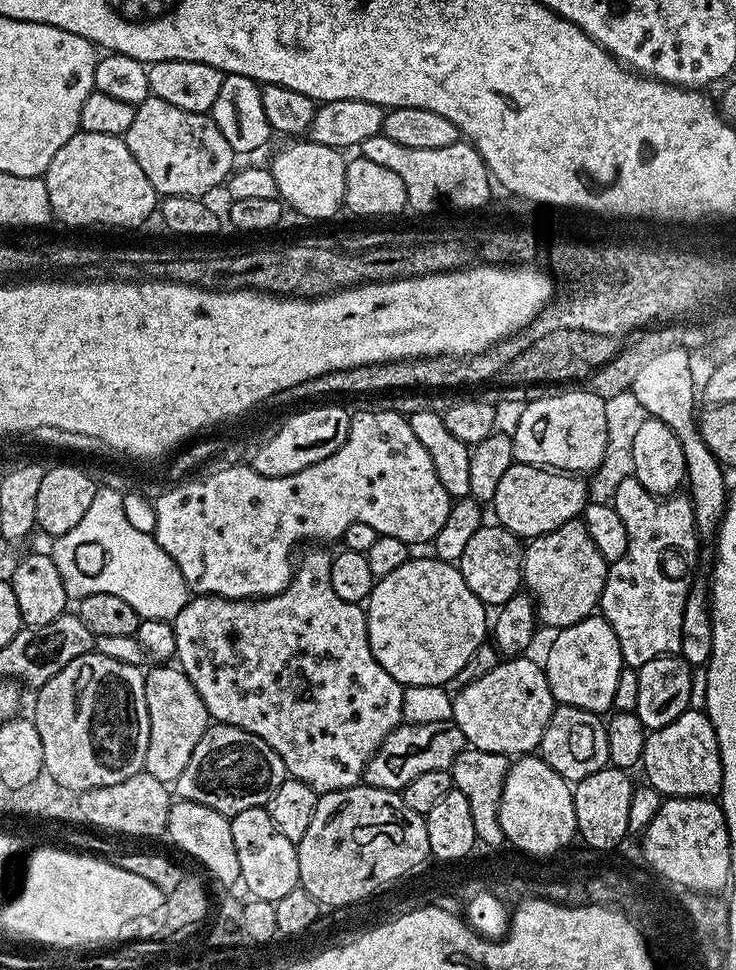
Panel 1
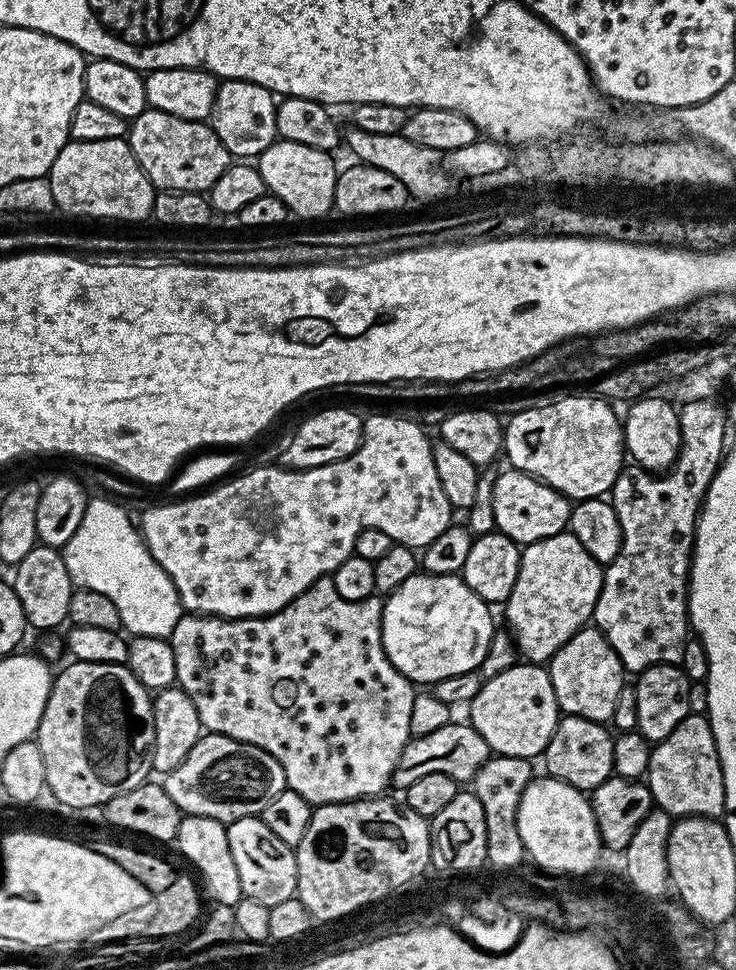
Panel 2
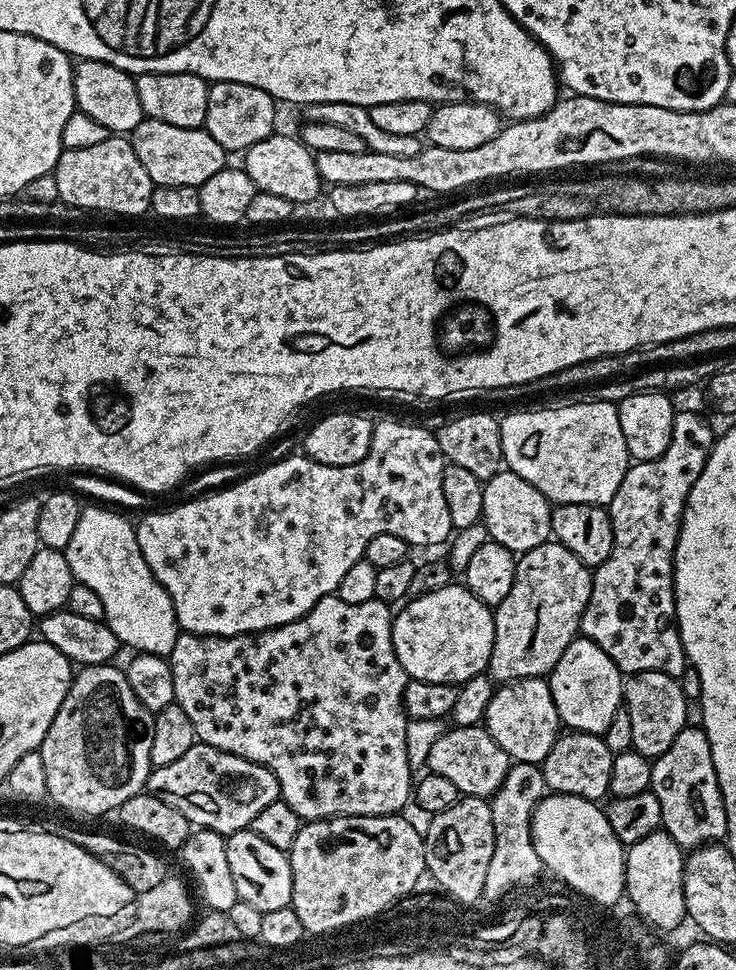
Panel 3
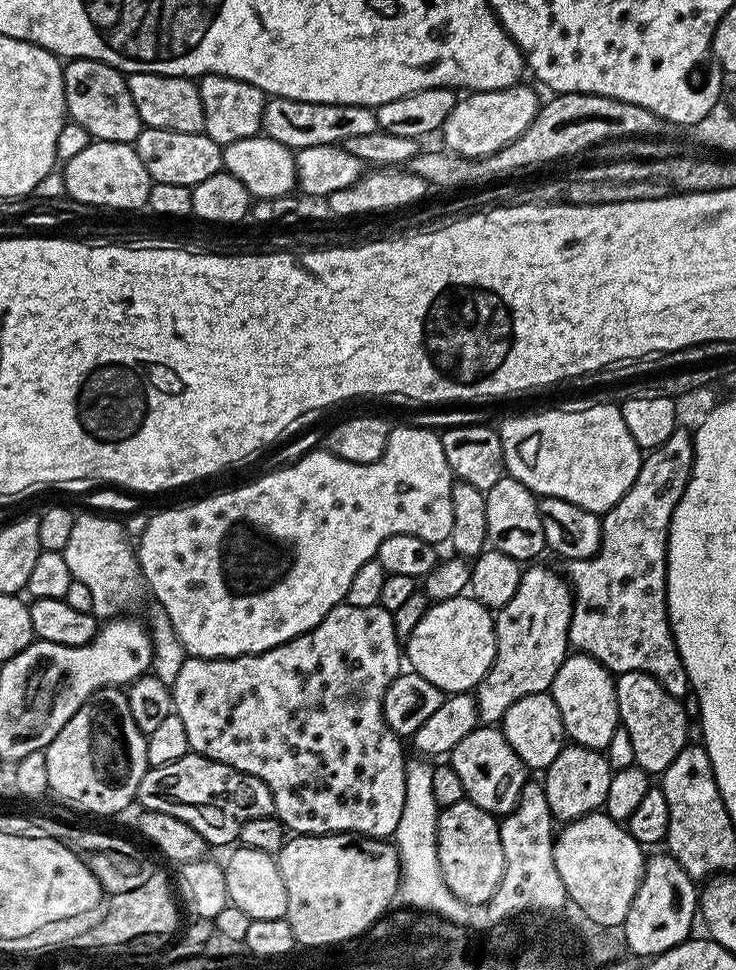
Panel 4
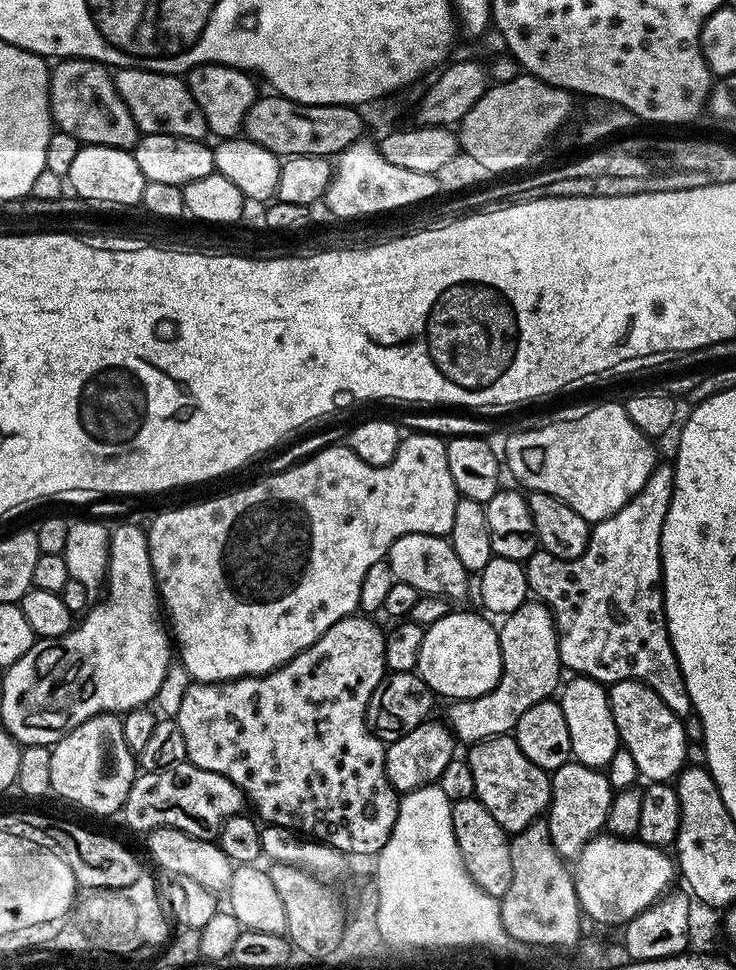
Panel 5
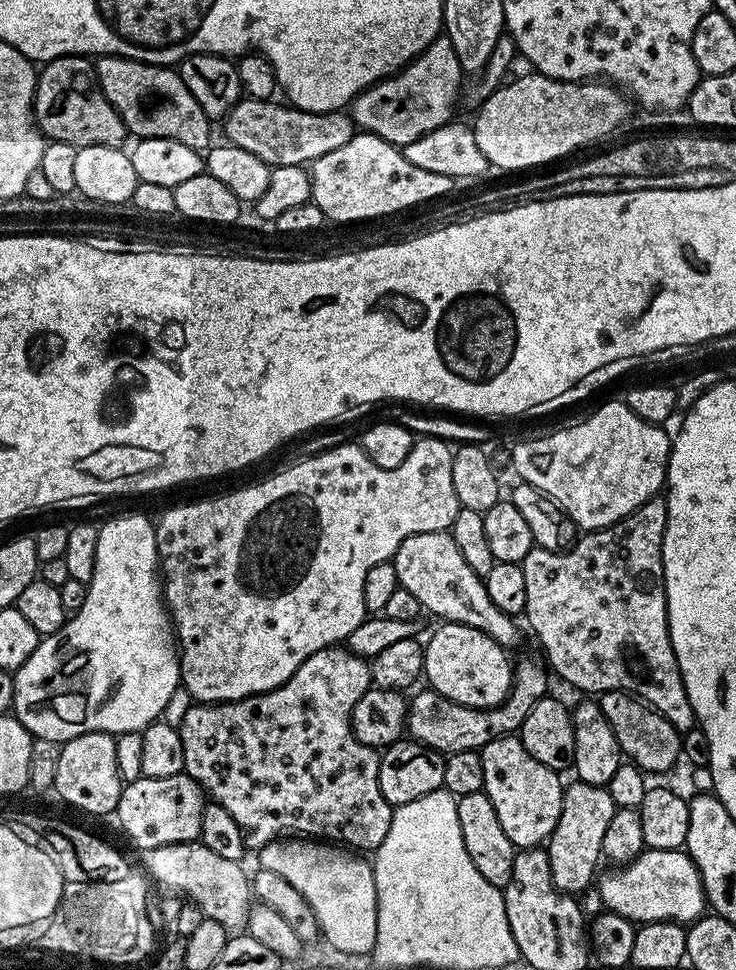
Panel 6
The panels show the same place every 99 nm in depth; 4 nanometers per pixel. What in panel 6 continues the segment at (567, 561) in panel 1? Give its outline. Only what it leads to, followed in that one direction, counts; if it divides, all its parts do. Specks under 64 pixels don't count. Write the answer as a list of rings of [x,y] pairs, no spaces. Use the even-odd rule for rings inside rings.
[[[537,660],[515,661],[512,669],[512,689],[508,691],[508,697],[493,708],[462,706],[442,694],[423,690],[424,692],[418,693],[416,697],[411,697],[408,705],[407,735],[419,744],[447,754],[462,750],[479,752],[487,744],[494,742],[494,738],[519,733],[522,722],[526,722],[526,714],[530,714],[530,710],[534,710],[536,703],[545,699],[547,693],[544,691],[548,688],[549,673],[545,665]]]

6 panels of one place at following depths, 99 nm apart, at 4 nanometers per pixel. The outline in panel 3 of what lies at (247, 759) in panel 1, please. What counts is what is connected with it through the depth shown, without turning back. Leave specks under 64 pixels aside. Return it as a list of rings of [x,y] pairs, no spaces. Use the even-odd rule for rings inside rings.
[[[199,742],[192,744],[190,750],[186,750],[186,754],[178,758],[178,762],[170,762],[170,766],[153,768],[148,776],[146,791],[166,802],[166,806],[174,806],[178,814],[188,819],[189,825],[208,828],[225,838],[234,835],[235,832],[245,831],[254,822],[254,818],[258,818],[258,814],[262,814],[262,810],[270,806],[270,802],[280,799],[278,778],[274,778],[274,774],[266,766]]]

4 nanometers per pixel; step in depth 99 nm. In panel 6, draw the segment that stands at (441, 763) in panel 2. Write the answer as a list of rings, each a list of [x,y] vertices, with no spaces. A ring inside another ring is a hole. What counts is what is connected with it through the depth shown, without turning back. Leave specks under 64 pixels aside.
[[[513,734],[494,738],[485,748],[480,749],[484,791],[498,813],[498,823],[506,830],[517,850],[541,847],[558,826],[558,814],[562,814],[562,798],[565,785],[560,784],[561,773],[555,768],[538,762],[526,750],[519,735]]]

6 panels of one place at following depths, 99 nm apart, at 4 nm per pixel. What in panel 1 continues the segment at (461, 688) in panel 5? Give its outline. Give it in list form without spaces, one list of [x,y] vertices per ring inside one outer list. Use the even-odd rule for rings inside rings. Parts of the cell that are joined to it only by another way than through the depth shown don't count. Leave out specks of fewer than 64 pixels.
[[[428,556],[410,558],[379,577],[366,601],[374,658],[390,678],[410,688],[451,685],[490,632],[489,609],[466,586],[459,567]]]

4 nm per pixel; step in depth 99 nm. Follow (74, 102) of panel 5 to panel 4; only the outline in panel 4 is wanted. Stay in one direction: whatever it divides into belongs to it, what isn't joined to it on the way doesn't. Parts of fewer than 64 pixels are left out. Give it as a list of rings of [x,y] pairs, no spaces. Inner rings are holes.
[[[69,59],[64,64],[64,97],[68,107],[67,119],[71,123],[82,126],[82,130],[89,132],[93,140],[135,145],[142,125],[138,118],[138,110],[134,110],[134,98],[130,98],[130,90],[128,89],[125,73],[97,60]]]

